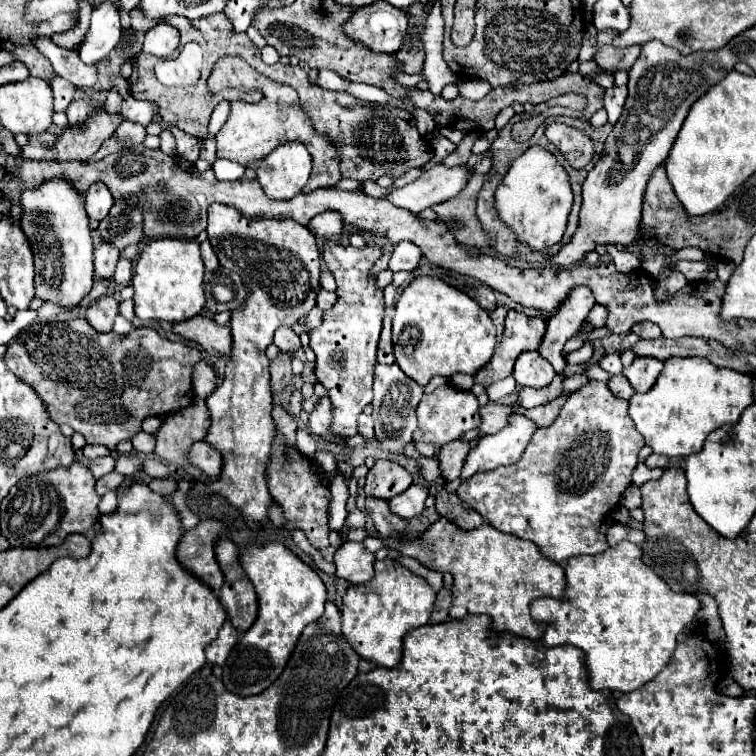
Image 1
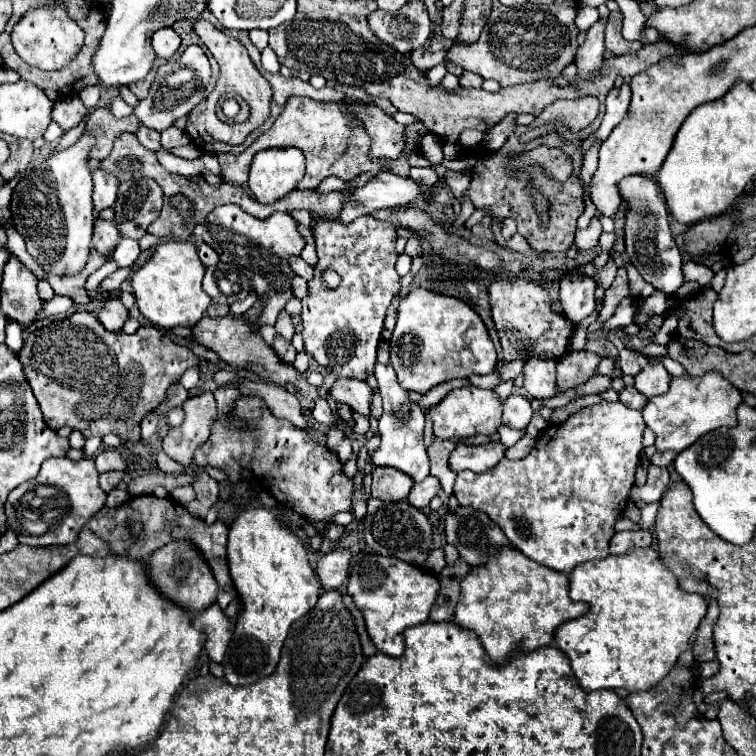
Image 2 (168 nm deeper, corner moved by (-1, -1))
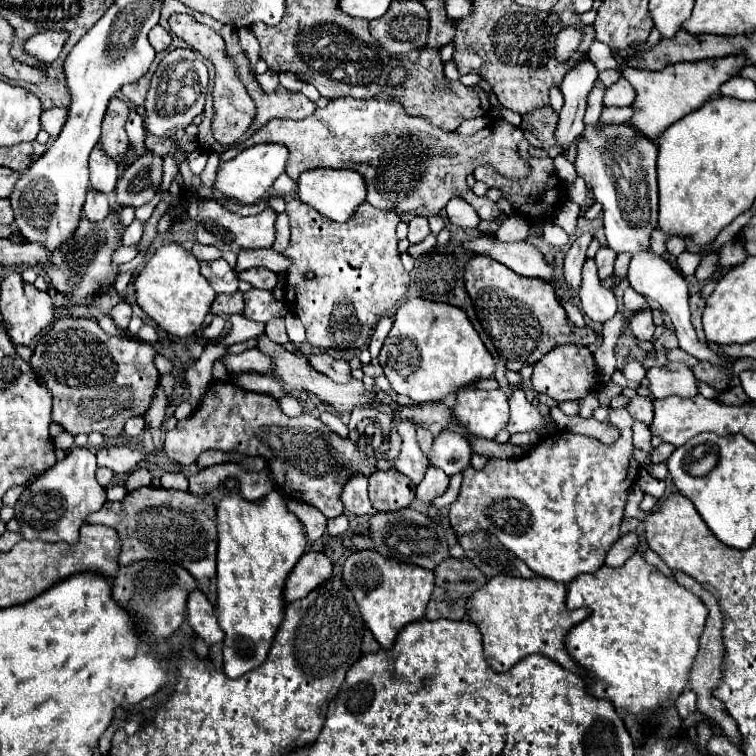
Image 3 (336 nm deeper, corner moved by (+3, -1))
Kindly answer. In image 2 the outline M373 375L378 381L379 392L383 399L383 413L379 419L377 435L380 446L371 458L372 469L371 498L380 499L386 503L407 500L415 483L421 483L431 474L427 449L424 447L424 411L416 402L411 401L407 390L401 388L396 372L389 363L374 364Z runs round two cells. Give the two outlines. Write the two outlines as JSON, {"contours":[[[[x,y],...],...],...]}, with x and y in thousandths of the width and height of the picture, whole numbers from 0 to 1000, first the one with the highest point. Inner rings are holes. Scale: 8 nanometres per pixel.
{"contours":[[[[515,480],[495,481],[493,496],[500,504],[501,519],[507,528],[507,546],[501,554],[499,575],[503,578],[503,590],[495,597],[491,606],[495,616],[513,616],[513,619],[526,620],[549,636],[557,639],[570,627],[565,594],[561,591],[561,544],[550,532],[544,530],[538,516],[530,513],[526,507],[524,492]]],[[[495,616],[491,624],[491,659],[511,665],[538,661],[549,636],[541,628],[513,616]]]]}

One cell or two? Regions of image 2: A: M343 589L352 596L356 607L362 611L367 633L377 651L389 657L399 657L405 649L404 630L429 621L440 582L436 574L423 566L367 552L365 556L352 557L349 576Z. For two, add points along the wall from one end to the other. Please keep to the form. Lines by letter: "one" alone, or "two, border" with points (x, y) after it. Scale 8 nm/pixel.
A: one

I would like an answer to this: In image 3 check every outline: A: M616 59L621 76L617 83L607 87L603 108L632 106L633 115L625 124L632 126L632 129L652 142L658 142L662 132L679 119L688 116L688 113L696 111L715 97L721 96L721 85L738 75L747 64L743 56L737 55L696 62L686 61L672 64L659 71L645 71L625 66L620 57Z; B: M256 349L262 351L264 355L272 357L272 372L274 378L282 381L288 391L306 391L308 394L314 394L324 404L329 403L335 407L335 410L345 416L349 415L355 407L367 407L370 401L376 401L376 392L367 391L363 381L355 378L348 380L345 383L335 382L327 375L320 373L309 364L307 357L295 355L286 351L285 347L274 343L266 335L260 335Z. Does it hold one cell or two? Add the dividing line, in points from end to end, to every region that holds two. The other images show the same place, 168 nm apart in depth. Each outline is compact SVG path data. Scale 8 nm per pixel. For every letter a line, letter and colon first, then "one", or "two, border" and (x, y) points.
A: two, border (621, 76), (635, 91), (631, 105)
B: one

